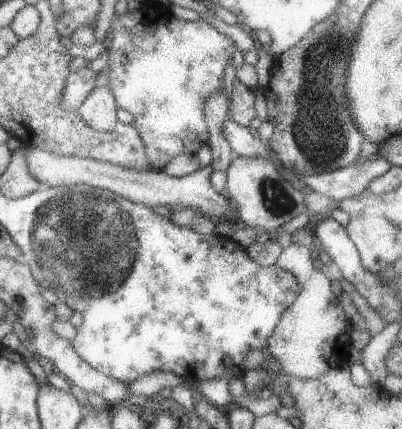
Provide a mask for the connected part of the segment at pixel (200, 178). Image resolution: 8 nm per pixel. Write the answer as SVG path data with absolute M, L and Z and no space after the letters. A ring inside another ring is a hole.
M27 145L27 148L29 170L43 183L43 186L56 187L83 183L97 189L117 193L134 203L149 205L150 207L159 205L167 208L189 207L216 220L229 220L232 224L235 218L240 216L240 211L235 202L231 198L225 198L223 194L219 194L219 191L211 186L209 178L211 178L214 171L212 163L190 175L172 177L163 169L159 171L138 171L95 159L82 159L77 156L62 157L29 145Z

